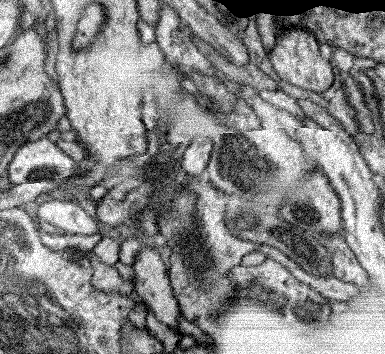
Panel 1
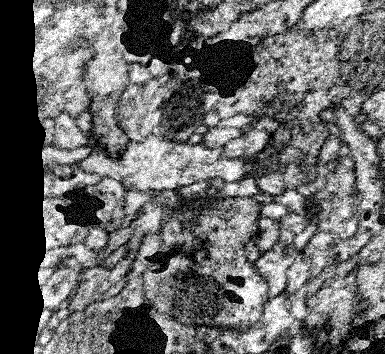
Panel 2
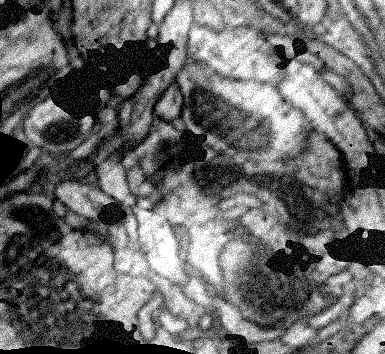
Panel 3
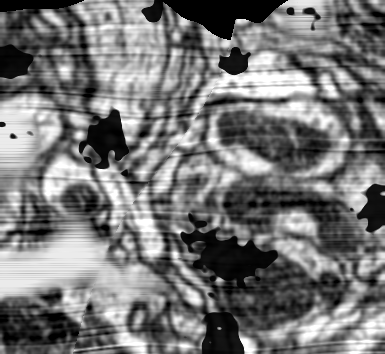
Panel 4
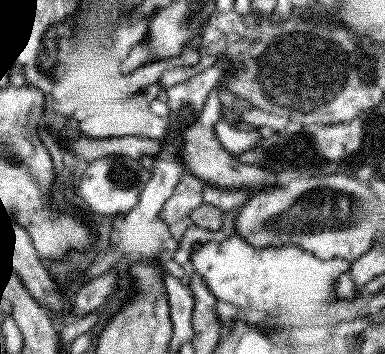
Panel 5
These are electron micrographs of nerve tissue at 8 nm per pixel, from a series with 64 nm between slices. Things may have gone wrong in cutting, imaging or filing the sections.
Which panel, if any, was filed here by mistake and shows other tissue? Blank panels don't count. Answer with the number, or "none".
2

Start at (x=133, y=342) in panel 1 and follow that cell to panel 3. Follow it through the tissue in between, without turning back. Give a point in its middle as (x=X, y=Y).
(x=174, y=325)

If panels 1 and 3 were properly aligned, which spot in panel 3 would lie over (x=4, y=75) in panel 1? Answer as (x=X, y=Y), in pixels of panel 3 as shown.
(x=19, y=37)

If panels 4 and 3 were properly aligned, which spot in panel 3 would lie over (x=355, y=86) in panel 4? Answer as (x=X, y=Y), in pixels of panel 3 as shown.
(x=332, y=77)

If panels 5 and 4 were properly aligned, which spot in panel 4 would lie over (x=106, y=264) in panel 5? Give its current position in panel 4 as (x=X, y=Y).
(x=72, y=107)

